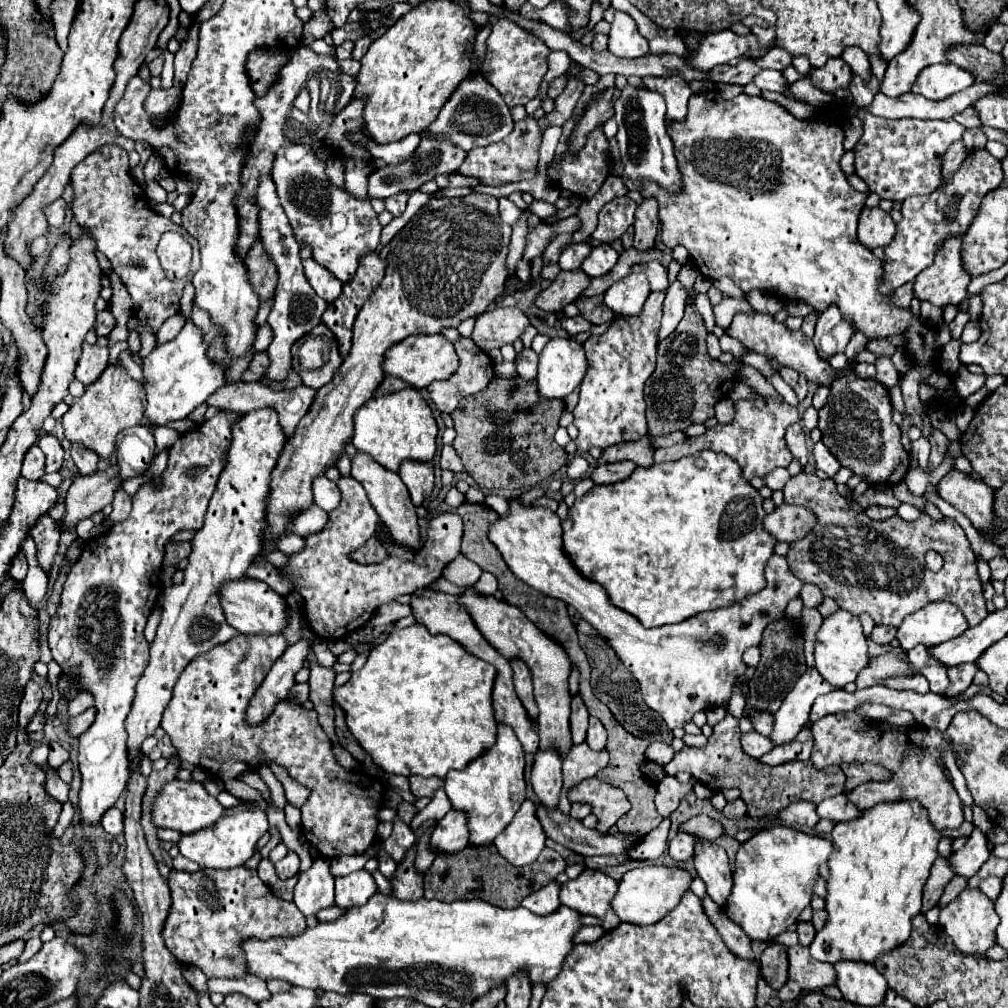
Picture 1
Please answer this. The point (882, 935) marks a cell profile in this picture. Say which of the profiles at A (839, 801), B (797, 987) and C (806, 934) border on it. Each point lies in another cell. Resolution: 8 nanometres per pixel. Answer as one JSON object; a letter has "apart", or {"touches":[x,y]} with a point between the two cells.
{"A":{"touches":[849,820]},"B":{"touches":[817,959]},"C":{"touches":[813,939]}}

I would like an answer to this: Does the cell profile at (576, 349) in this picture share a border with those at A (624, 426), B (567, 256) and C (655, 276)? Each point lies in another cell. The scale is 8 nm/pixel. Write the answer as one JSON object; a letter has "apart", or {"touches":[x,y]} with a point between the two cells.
{"A":{"touches":[587,363]},"B":"apart","C":"apart"}

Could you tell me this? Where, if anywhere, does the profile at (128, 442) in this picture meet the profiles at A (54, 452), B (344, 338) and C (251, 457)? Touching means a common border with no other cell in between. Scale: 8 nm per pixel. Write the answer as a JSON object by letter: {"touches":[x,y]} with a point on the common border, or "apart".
{"A":"apart","B":"apart","C":"apart"}

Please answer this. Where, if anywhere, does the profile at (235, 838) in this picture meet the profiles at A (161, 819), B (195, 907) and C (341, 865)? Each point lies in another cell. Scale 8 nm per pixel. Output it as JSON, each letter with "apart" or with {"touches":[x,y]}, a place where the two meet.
{"A":{"touches":[208,826]},"B":{"touches":[221,869]},"C":"apart"}

